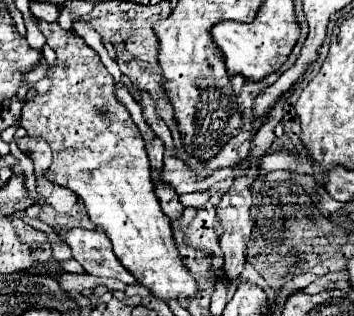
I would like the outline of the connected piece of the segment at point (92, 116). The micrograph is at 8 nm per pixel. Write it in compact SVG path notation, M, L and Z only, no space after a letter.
M36 19L38 29L44 33L46 43L56 51L56 69L50 71L50 77L56 75L60 83L52 83L50 91L42 95L42 101L30 101L22 105L20 125L28 131L30 137L46 139L52 147L54 161L46 169L44 177L50 183L70 189L84 203L90 221L100 227L112 241L114 253L120 263L138 279L140 285L148 287L158 299L178 299L180 295L196 295L196 281L182 265L178 249L172 239L170 219L164 215L158 197L154 193L154 183L150 177L150 159L146 159L146 143L140 137L138 127L134 125L128 109L114 95L114 79L108 69L102 65L98 53L84 43L74 31L64 31L58 23L48 23Z

